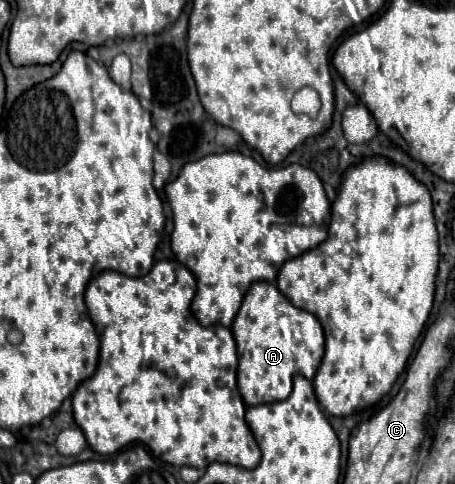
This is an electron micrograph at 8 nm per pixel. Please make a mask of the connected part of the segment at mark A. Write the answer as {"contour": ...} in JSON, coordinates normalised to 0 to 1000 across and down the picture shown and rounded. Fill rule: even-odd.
{"contour":[[[560,583],[525,636],[525,649],[508,674],[508,686],[521,707],[521,736],[525,736],[525,764],[521,764],[521,798],[543,839],[596,835],[618,831],[640,814],[644,777],[662,773],[670,781],[688,781],[705,740],[710,740],[710,678],[688,649],[675,649],[662,636],[648,636],[596,583]]]}

